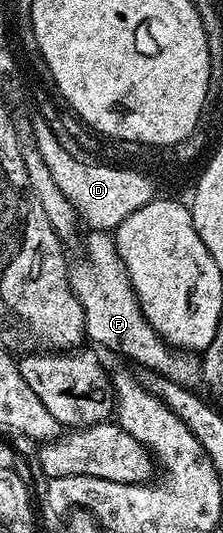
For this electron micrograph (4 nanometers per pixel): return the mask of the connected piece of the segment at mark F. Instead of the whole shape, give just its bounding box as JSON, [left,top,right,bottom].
[69,231,202,390]

